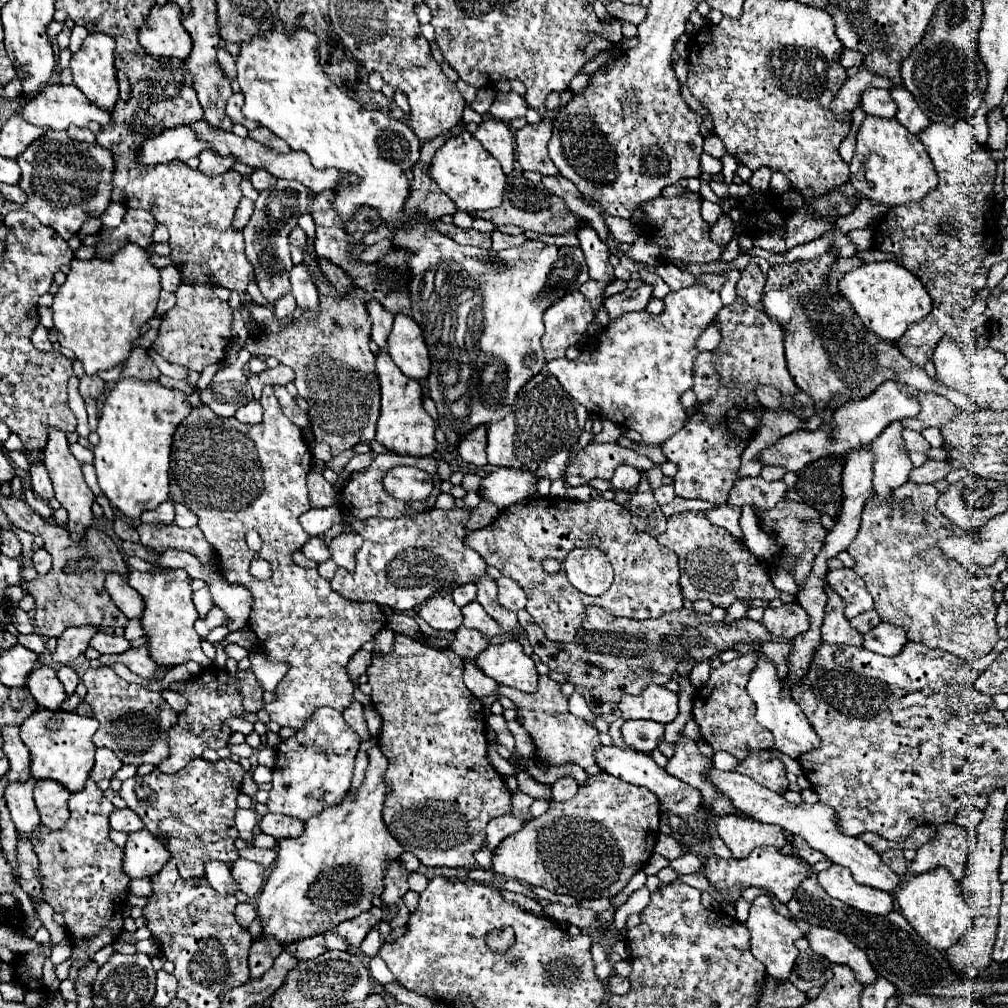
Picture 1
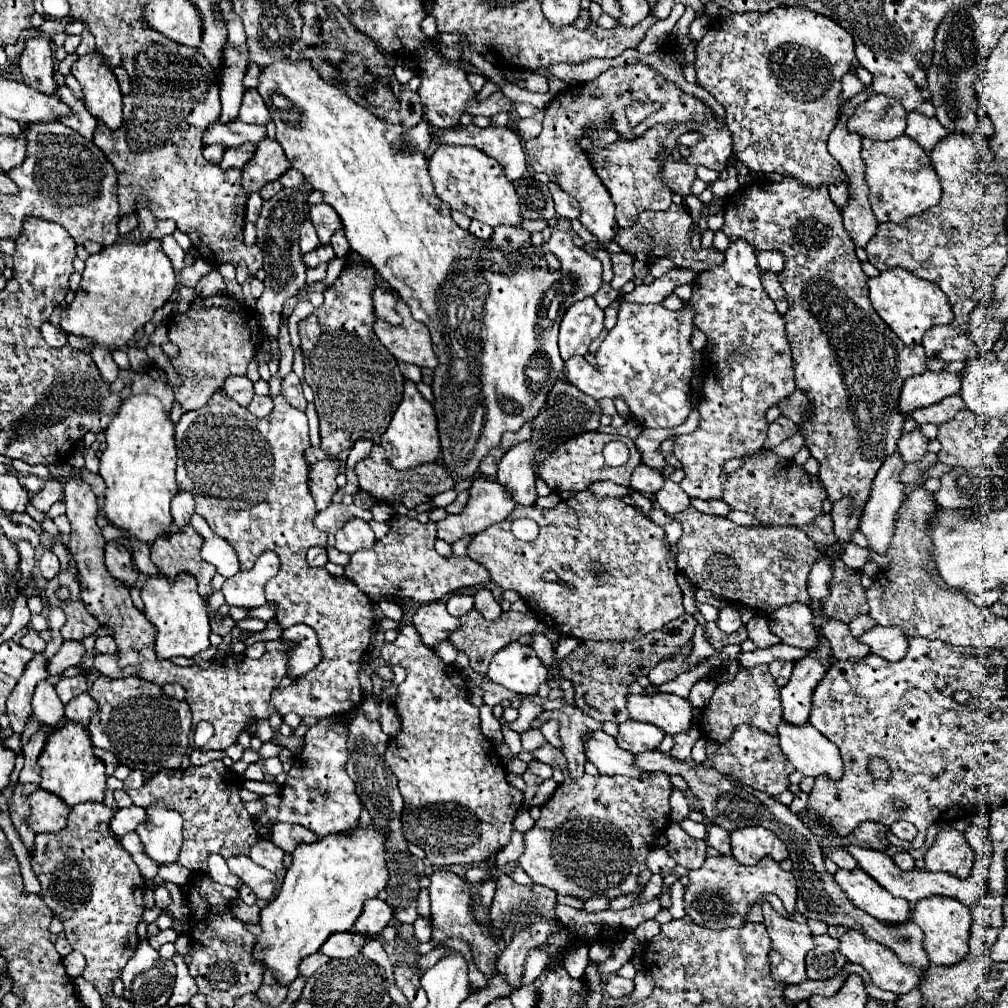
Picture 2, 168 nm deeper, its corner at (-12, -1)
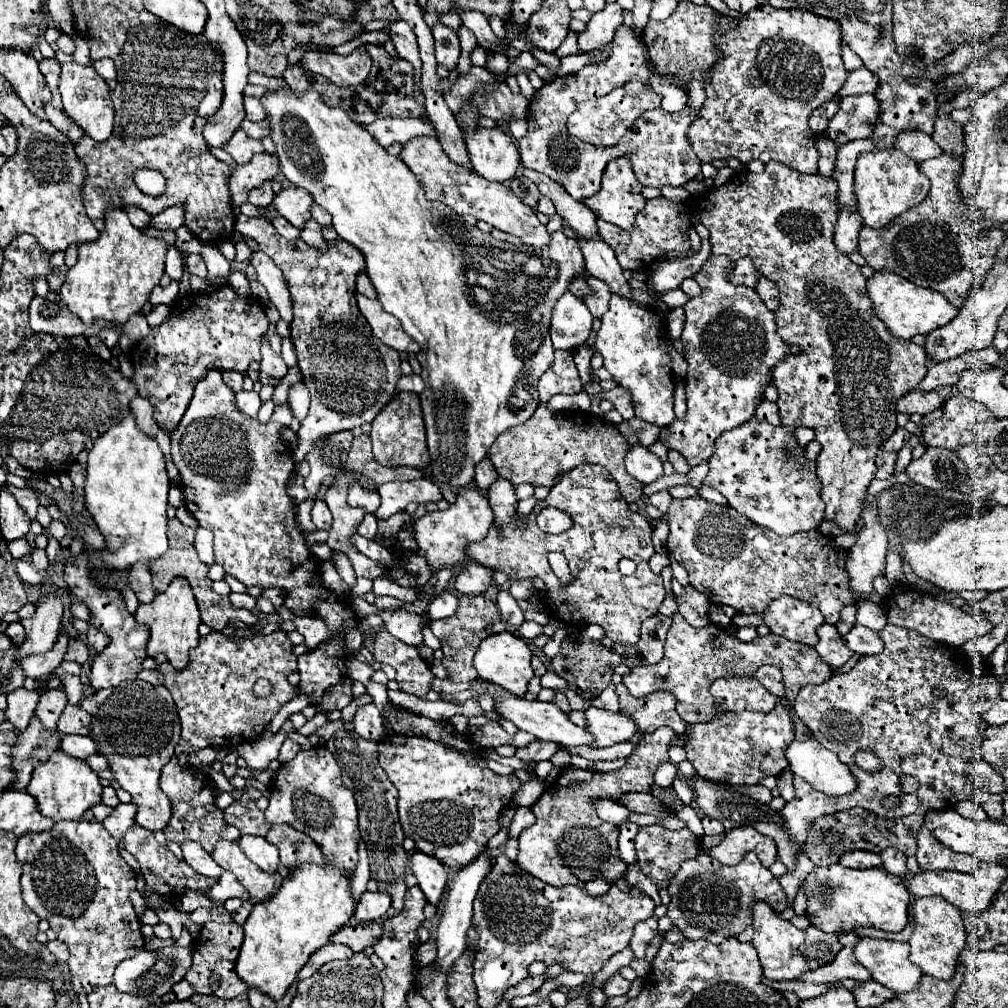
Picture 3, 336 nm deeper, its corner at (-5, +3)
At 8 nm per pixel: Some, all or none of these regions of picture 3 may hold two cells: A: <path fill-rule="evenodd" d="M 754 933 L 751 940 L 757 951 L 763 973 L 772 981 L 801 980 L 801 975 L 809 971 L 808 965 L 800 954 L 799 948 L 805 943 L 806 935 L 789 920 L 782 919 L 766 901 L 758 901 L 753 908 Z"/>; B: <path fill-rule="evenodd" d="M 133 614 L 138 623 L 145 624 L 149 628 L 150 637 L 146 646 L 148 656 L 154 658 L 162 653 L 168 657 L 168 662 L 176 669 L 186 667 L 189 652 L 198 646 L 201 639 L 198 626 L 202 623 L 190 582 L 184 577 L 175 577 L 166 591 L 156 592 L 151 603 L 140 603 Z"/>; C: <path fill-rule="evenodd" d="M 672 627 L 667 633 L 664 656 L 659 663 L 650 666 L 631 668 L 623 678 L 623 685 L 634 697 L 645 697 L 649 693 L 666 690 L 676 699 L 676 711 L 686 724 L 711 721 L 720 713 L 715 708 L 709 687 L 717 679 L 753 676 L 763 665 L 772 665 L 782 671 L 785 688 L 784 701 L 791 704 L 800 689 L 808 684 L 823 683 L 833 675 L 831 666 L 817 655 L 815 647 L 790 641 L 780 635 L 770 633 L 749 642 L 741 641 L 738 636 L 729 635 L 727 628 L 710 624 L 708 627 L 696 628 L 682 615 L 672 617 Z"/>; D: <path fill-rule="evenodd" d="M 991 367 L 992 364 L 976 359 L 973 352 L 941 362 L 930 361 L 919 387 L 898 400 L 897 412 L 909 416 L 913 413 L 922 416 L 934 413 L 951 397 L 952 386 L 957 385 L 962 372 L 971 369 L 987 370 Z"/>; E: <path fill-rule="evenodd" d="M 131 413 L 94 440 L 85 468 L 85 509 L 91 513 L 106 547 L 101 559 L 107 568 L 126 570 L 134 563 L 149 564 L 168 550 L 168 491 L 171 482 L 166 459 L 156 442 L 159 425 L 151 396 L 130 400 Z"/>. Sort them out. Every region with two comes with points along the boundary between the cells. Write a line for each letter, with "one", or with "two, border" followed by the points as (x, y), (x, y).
A: one
B: one
C: one
D: two, border (951, 386), (940, 386), (937, 389), (926, 392), (915, 389)
E: two, border (131, 412), (135, 417), (137, 426), (147, 434), (154, 436)

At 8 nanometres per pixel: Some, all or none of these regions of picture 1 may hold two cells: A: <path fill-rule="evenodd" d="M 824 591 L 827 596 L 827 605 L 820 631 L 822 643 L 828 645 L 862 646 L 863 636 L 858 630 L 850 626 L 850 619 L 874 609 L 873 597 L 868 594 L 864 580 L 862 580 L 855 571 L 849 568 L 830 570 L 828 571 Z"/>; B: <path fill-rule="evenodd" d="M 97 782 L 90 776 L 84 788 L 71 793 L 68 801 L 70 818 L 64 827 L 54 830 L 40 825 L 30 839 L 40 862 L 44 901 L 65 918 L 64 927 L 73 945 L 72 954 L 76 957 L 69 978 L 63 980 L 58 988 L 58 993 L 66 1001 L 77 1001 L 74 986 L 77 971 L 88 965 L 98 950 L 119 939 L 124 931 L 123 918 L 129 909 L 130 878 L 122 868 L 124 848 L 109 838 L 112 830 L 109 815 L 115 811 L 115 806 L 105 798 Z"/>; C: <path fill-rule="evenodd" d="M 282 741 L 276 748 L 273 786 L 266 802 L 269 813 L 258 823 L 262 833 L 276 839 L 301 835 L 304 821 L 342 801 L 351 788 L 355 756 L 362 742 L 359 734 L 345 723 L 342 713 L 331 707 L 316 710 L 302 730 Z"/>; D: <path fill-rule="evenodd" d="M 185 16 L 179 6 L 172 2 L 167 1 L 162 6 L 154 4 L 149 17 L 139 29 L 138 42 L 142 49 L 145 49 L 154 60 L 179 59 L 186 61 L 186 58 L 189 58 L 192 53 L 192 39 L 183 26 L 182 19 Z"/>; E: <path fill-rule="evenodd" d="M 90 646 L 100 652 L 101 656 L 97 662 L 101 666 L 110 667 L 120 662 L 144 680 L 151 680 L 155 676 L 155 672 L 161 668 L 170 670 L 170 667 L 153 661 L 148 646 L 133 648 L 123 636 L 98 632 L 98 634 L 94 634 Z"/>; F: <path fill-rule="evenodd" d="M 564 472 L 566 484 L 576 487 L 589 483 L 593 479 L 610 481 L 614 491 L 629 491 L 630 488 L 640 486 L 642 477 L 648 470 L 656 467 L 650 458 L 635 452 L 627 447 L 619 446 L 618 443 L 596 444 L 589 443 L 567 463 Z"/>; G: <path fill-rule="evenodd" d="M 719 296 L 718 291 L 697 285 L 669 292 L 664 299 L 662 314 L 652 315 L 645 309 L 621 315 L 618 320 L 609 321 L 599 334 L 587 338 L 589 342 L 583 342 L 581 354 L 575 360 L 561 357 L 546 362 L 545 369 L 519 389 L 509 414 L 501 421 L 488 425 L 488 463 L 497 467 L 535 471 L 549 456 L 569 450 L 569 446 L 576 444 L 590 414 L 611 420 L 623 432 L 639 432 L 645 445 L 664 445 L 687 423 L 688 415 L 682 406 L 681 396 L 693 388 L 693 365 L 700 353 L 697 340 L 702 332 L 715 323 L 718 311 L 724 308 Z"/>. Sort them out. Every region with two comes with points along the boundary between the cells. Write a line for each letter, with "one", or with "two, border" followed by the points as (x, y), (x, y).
A: two, border (827, 581), (844, 602), (844, 615), (849, 619)
B: one
C: two, border (269, 813), (271, 811), (282, 813), (297, 817), (303, 821)
D: one
E: two, border (131, 647), (122, 653), (101, 655)
F: two, border (644, 474), (633, 465), (620, 464), (612, 473), (610, 480)
G: two, border (545, 369), (566, 391), (590, 413)

